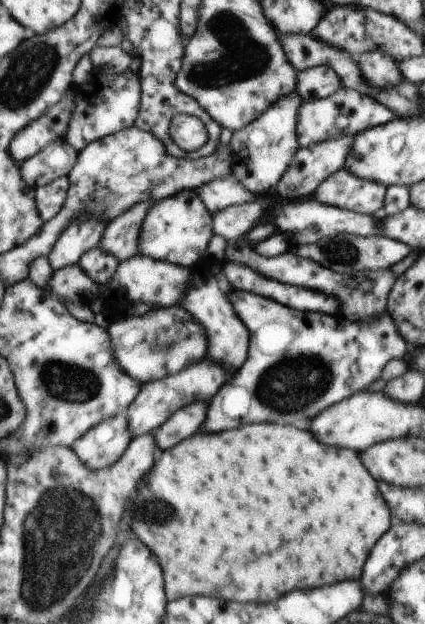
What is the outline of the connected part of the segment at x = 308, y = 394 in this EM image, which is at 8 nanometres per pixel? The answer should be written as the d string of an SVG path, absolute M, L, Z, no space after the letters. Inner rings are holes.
M239 289L230 294L230 300L235 312L251 328L253 344L251 356L244 367L231 376L220 392L209 401L209 418L203 426L203 430L209 434L267 420L309 430L305 426L311 418L321 414L325 408L352 397L356 392L365 391L369 384L383 376L387 362L403 358L408 349L393 318L386 312L369 323L354 323L343 314L329 316L319 312L303 312L266 296Z

